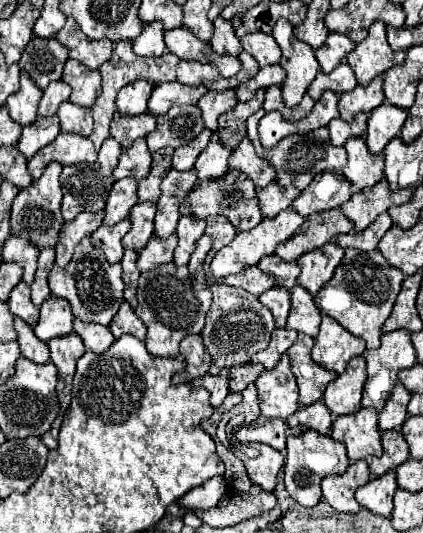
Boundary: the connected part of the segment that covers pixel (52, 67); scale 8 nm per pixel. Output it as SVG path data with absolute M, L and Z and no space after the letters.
M32 37L22 53L20 67L24 67L28 75L34 79L34 83L38 83L38 87L44 89L50 81L58 81L62 77L66 59L68 49L56 37Z

